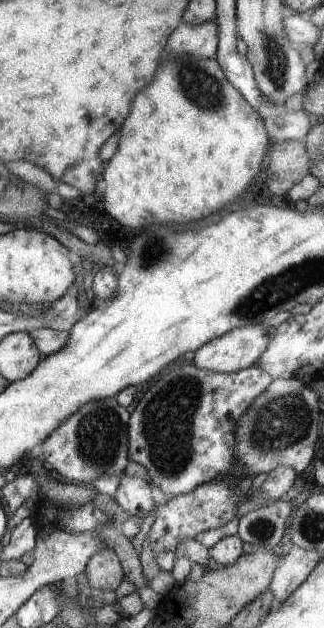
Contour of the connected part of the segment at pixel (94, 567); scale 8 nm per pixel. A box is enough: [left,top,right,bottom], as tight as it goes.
[83,549,123,592]

